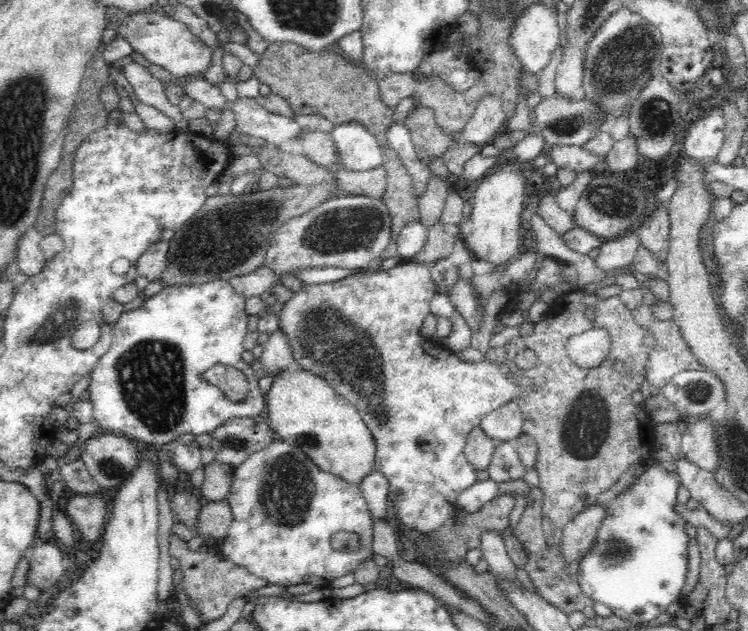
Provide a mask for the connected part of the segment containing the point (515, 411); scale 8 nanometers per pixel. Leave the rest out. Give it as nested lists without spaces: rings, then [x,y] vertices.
[[[512,399],[504,406],[486,414],[480,427],[496,442],[512,441],[523,432],[523,412],[519,399]]]

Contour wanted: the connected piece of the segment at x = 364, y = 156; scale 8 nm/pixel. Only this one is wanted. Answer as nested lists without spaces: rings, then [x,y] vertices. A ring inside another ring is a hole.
[[[358,121],[334,126],[330,132],[334,139],[335,158],[342,170],[369,171],[384,162],[376,137]]]

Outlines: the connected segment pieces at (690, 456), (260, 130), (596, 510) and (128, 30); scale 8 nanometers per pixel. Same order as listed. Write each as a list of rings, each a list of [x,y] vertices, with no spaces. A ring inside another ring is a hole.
[[[702,417],[681,434],[680,452],[688,461],[713,473],[719,466],[718,447],[714,442],[713,418]]]
[[[238,96],[237,101],[228,101],[227,108],[232,109],[236,117],[236,126],[230,134],[233,141],[245,134],[261,138],[267,145],[279,147],[302,132],[302,127],[292,118],[268,112],[256,98]]]
[[[594,504],[580,512],[564,526],[562,538],[559,541],[564,563],[571,563],[583,556],[590,548],[590,544],[598,532],[598,526],[602,524],[602,520],[606,516],[606,506]]]
[[[169,11],[134,13],[127,16],[118,30],[120,36],[130,42],[134,52],[142,54],[150,64],[165,68],[171,77],[203,74],[211,64],[212,47],[190,33],[188,26],[174,19]]]

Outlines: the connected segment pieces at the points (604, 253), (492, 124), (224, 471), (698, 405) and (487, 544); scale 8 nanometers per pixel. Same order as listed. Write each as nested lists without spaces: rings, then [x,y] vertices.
[[[630,230],[625,235],[606,240],[596,256],[596,267],[604,271],[622,269],[633,263],[639,246],[637,230]]]
[[[492,95],[483,96],[478,101],[478,106],[476,107],[474,114],[460,132],[460,136],[462,137],[462,140],[465,140],[468,143],[484,146],[492,142],[496,137],[496,131],[507,119],[506,113],[502,110],[502,97]]]
[[[210,462],[205,465],[205,479],[199,488],[200,494],[206,500],[224,500],[229,495],[233,470],[230,464],[221,462]]]
[[[704,368],[698,371],[677,373],[664,388],[661,388],[661,391],[673,408],[679,412],[680,418],[704,416],[726,398],[723,383],[712,372],[706,371]]]
[[[484,530],[480,534],[481,556],[488,564],[489,570],[504,580],[517,580],[516,565],[511,561],[507,548],[498,530]]]

